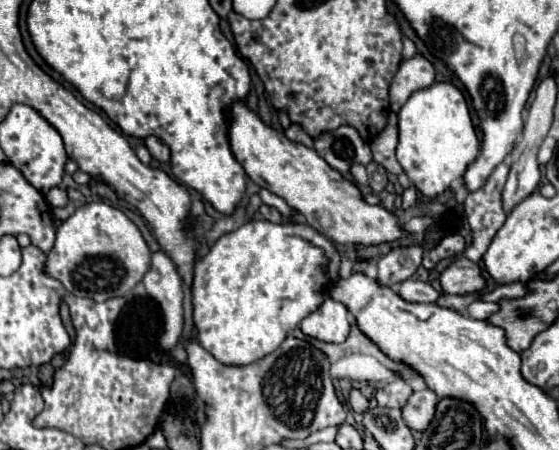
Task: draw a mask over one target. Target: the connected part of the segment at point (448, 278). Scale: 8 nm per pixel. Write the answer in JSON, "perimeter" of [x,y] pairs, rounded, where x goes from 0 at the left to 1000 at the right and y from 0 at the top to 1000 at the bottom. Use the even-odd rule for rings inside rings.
{"perimeter":[[[821,576],[807,584],[785,616],[785,629],[792,647],[810,656],[832,656],[864,647],[871,638],[871,624],[860,607],[860,593],[839,576]]]}

